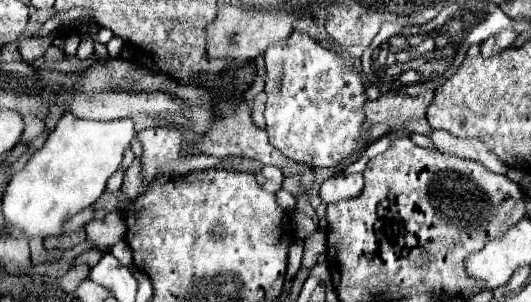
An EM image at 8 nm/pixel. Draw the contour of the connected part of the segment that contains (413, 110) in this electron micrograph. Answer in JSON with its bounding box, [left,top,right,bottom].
[365,90,433,128]

